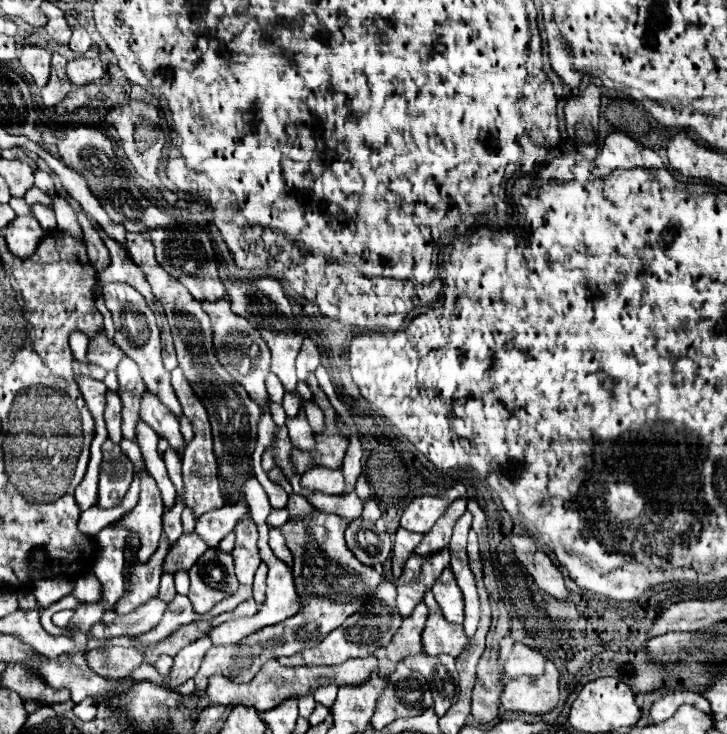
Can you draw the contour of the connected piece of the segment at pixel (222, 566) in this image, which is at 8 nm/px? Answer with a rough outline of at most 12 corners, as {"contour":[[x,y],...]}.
{"contour":[[208,550],[188,570],[194,612],[238,590],[234,560]]}

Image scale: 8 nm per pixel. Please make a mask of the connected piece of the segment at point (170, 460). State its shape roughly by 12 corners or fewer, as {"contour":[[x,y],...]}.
{"contour":[[169,447],[163,455],[167,471],[181,471],[182,460]]}

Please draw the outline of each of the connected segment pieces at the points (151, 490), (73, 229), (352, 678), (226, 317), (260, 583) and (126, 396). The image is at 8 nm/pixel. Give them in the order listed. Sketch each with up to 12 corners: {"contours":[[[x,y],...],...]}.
{"contours":[[[142,470],[138,506],[116,526],[140,536],[138,562],[148,562],[162,534],[160,490]],[[52,198],[58,230],[83,238],[76,213],[68,201]],[[376,656],[338,666],[266,662],[250,684],[216,674],[198,694],[204,706],[266,712],[324,684],[362,684]],[[226,299],[204,301],[220,364],[268,402],[270,350]],[[260,564],[254,578],[254,600],[264,602],[266,566]],[[130,358],[120,362],[118,396],[122,400],[122,434],[136,440],[140,370]]]}

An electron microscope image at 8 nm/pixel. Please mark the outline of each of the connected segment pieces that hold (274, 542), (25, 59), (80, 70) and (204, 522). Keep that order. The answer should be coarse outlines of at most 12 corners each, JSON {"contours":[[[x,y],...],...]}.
{"contours":[[[278,528],[270,530],[270,548],[292,568],[294,558]],[[24,46],[20,64],[38,88],[48,82],[52,52]],[[70,60],[66,74],[74,86],[94,82],[104,72],[100,60]],[[246,502],[196,520],[196,534],[216,548],[248,516]]]}

